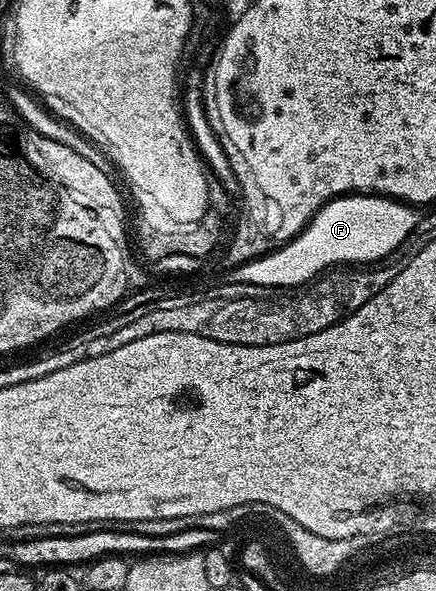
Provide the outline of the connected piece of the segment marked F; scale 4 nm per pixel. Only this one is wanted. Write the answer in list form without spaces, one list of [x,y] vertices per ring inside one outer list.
[[[354,194],[326,203],[296,237],[279,244],[272,251],[243,262],[232,270],[235,285],[304,285],[334,267],[376,263],[396,252],[416,227],[419,218],[410,204],[394,198]]]

